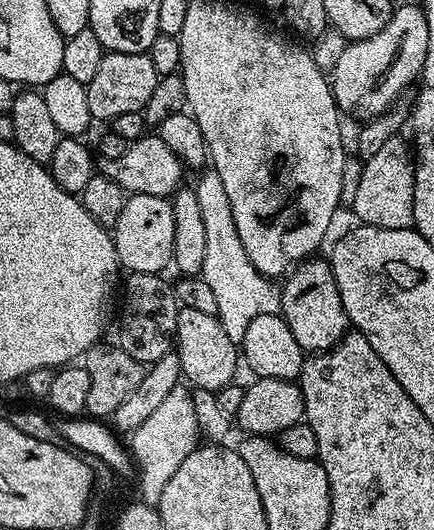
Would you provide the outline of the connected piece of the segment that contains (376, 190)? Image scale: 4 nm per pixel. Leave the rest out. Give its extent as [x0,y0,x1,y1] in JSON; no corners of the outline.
[350,135,417,229]

